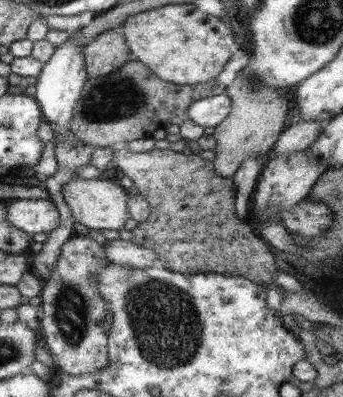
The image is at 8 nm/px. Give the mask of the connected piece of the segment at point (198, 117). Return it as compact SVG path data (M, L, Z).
M219 93L205 97L190 104L187 118L202 127L217 127L231 110L231 99L228 94Z

